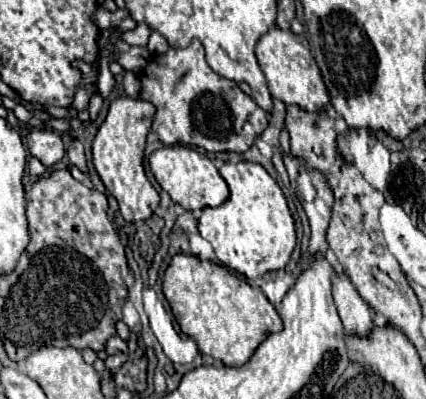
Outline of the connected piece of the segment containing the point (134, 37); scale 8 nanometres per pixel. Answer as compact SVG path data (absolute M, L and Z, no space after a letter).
M140 23L134 31L124 31L122 33L122 41L128 45L146 45L150 37L150 27L146 23Z

